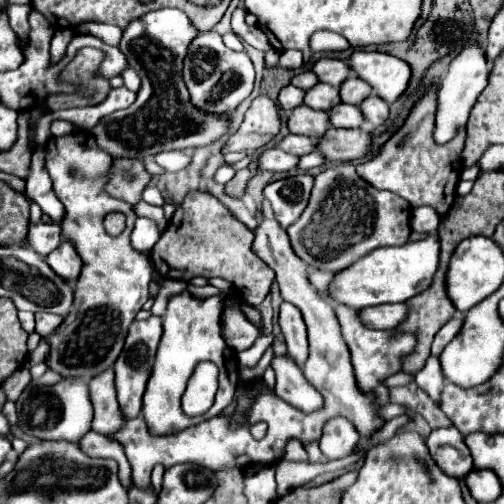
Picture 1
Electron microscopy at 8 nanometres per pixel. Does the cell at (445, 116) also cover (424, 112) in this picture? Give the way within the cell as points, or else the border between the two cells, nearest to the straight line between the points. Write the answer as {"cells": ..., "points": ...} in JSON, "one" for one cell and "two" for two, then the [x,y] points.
{"cells":"two","points":[[437,88],[437,110],[435,128],[433,129],[434,142],[439,145],[447,144],[459,135],[459,131],[464,130]]}

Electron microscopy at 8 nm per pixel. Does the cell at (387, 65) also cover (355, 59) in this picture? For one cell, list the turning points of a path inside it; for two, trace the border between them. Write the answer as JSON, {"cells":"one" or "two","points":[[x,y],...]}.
{"cells":"one","points":[[371,56]]}

